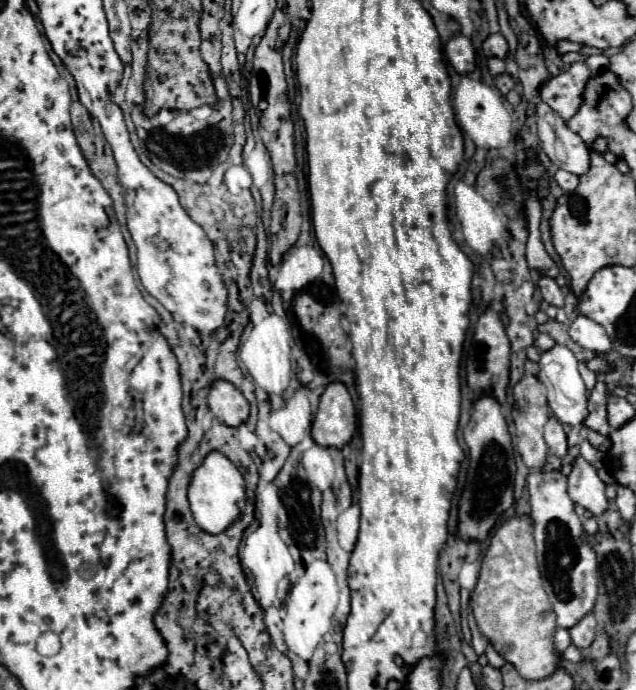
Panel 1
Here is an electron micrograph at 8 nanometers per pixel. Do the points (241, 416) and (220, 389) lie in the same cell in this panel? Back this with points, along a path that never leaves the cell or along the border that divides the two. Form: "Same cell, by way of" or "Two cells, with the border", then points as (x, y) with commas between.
Same cell, by way of (230, 402)

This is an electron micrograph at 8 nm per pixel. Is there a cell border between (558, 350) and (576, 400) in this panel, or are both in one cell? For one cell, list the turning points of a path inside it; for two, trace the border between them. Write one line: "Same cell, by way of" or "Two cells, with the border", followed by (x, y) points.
Same cell, by way of (570, 377)

